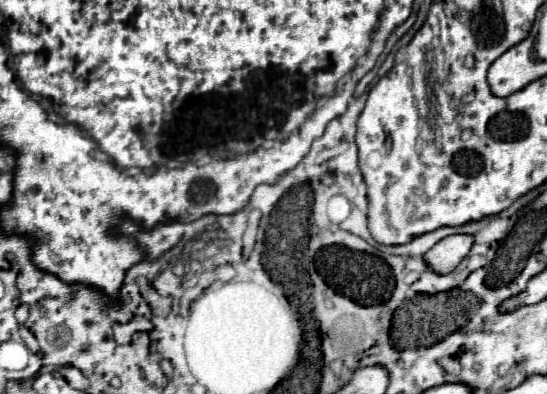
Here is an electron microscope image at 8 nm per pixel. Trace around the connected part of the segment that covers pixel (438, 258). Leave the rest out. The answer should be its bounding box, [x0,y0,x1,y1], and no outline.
[425,235,475,273]

